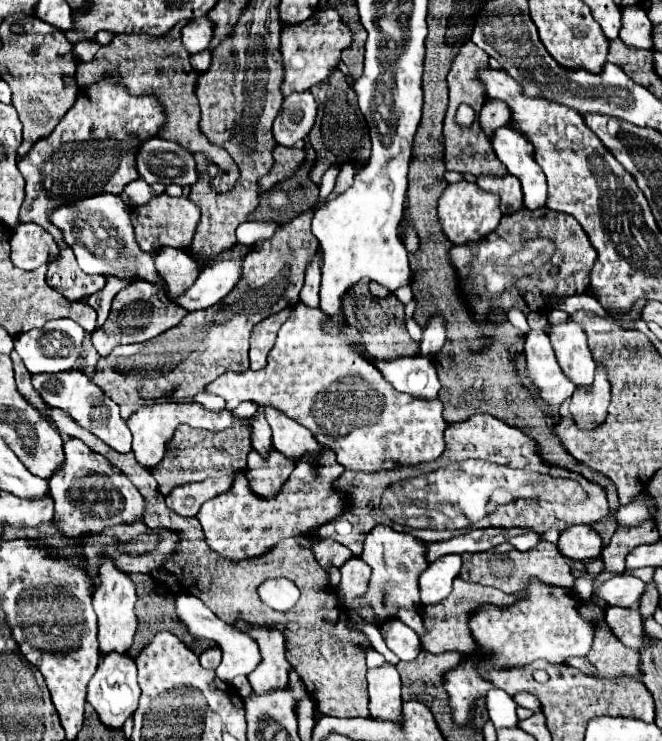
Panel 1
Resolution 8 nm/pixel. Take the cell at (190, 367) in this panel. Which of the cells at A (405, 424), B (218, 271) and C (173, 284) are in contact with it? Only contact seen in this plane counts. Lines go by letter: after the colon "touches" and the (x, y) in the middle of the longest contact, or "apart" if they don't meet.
A: touches (224, 373)
B: touches (227, 293)
C: apart

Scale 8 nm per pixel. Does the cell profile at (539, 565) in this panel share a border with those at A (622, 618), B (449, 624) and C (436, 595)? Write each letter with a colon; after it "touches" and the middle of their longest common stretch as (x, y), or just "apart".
A: apart
B: touches (487, 585)
C: touches (460, 566)

